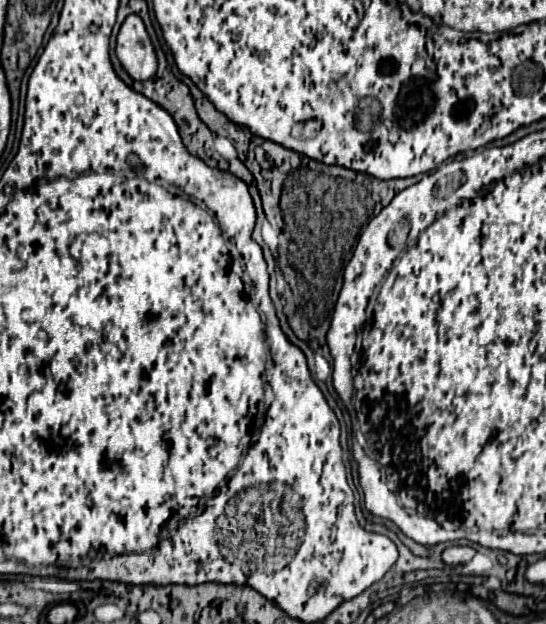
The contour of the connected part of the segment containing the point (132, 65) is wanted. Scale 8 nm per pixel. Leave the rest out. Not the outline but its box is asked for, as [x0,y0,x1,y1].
[116,14,158,80]

